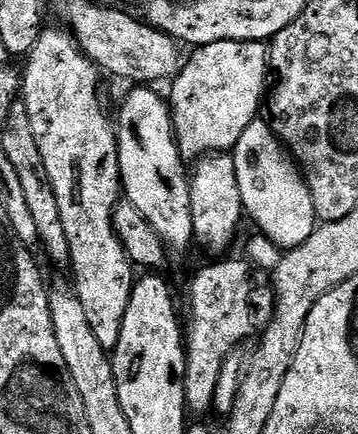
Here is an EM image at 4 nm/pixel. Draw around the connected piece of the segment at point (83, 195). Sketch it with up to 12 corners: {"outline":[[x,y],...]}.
{"outline":[[65,27],[25,57],[21,103],[78,300],[118,345],[136,268],[113,228],[118,138]]}

